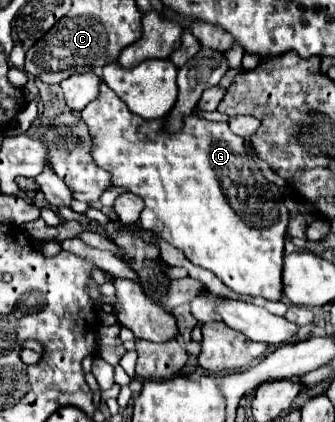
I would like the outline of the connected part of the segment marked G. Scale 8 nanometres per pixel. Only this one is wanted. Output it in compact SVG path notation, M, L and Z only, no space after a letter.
M101 84L101 92L99 96L87 104L87 108L81 112L81 118L87 122L89 126L89 132L93 136L93 142L95 142L95 148L93 148L93 158L95 162L107 170L111 174L111 182L113 186L123 186L127 188L129 192L133 194L139 194L143 200L145 200L145 208L141 212L141 226L155 232L157 236L161 236L165 242L169 242L171 246L179 248L189 262L201 266L201 268L207 268L211 270L225 286L229 286L231 290L239 292L239 294L247 294L247 296L261 296L265 300L281 300L281 294L283 294L283 284L281 284L281 268L283 268L283 242L285 242L285 230L287 230L287 220L289 220L289 212L287 212L287 206L283 204L283 192L277 184L269 182L263 172L257 168L257 164L251 160L247 148L245 148L245 140L241 136L235 136L231 130L229 130L229 124L227 122L209 122L205 118L199 118L195 114L191 116L185 116L183 118L183 128L177 130L175 134L171 132L165 132L165 122L167 118L163 120L143 120L141 116L135 116L133 112L129 112L127 104L123 104L123 100L119 100L119 96L115 96L115 92L111 92L111 88L107 88L107 84Z

